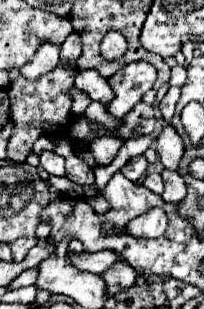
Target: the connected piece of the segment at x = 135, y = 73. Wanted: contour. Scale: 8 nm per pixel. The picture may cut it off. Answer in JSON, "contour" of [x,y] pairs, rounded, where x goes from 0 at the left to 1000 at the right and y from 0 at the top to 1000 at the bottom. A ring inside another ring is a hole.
{"contour":[[[642,201],[603,214],[525,259],[564,317],[515,343],[515,356],[564,382],[603,382],[701,317],[701,304],[750,285],[760,259],[770,227],[721,201]]]}

